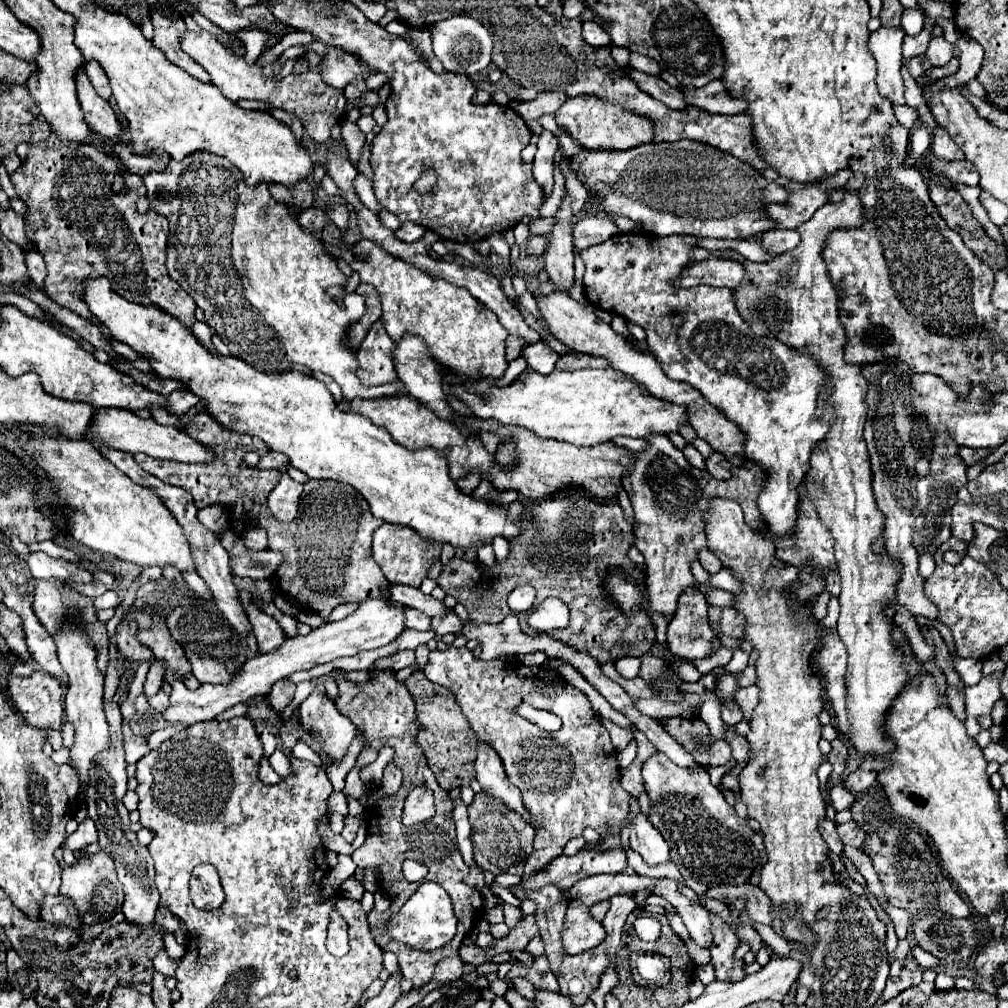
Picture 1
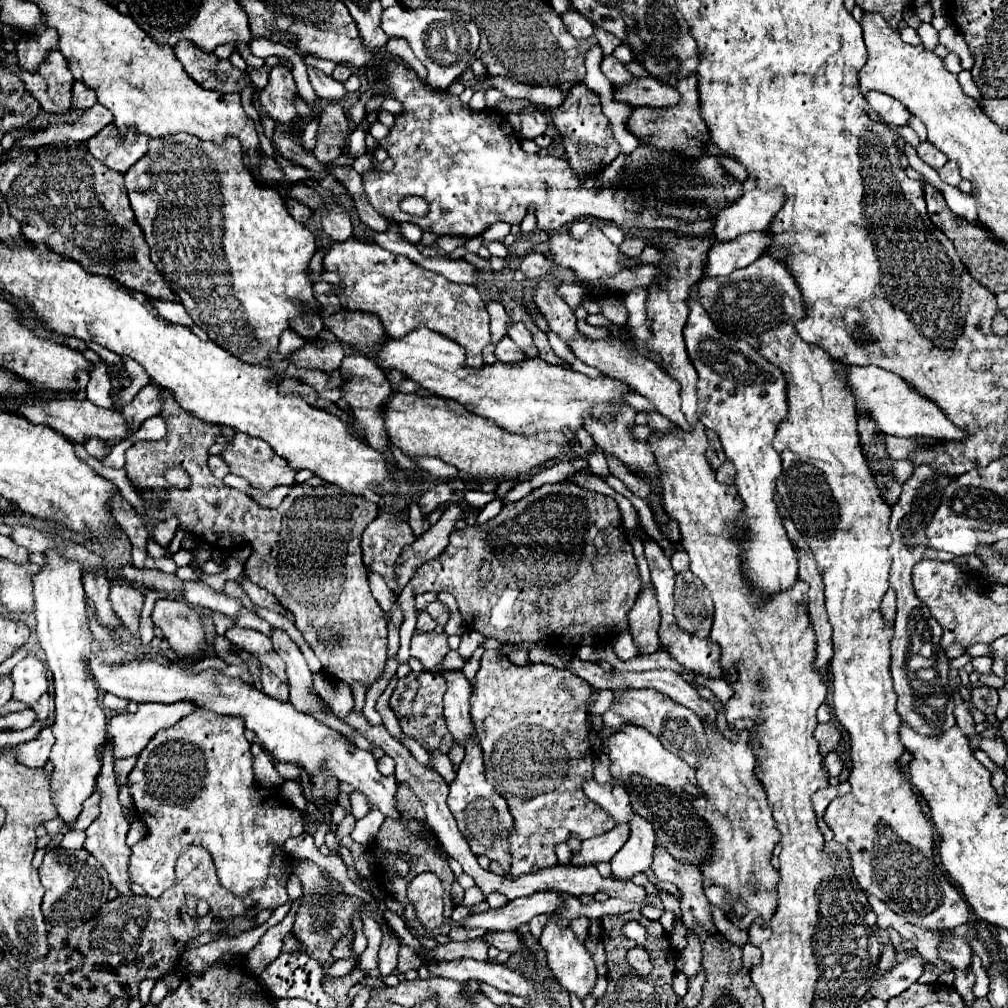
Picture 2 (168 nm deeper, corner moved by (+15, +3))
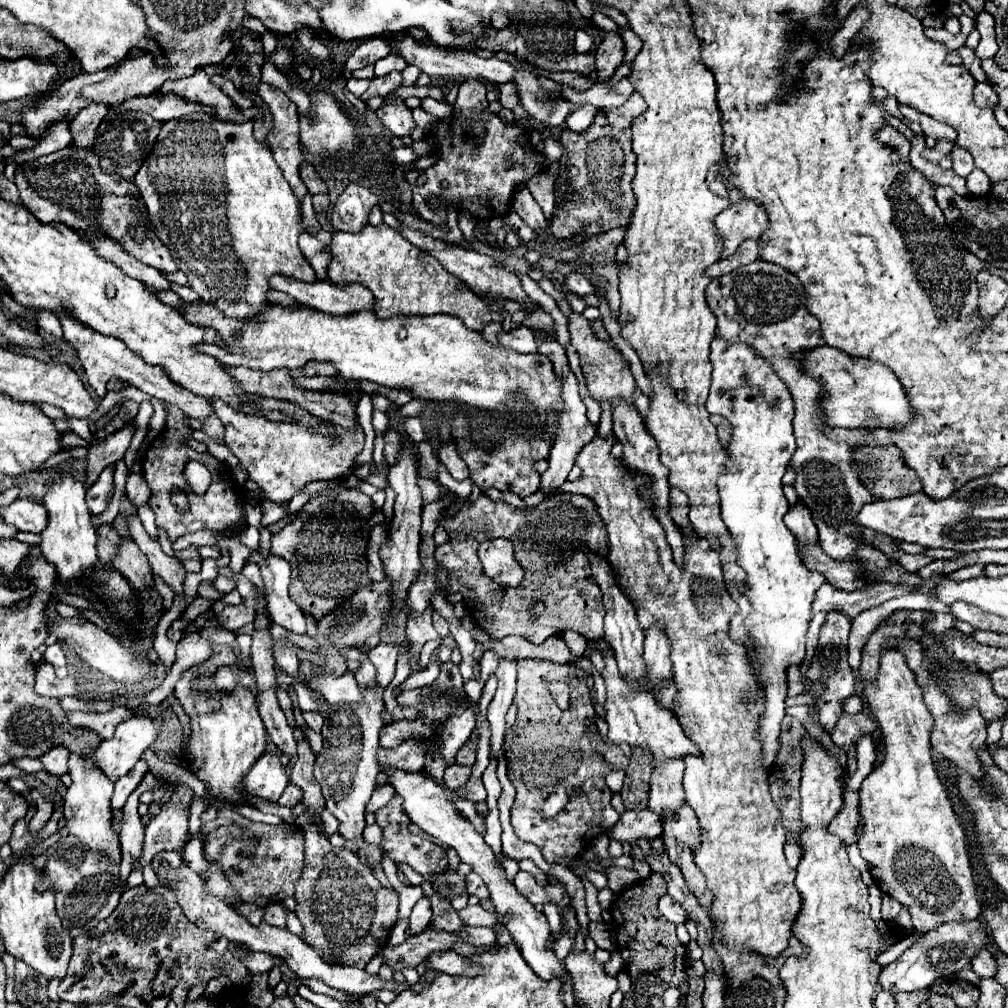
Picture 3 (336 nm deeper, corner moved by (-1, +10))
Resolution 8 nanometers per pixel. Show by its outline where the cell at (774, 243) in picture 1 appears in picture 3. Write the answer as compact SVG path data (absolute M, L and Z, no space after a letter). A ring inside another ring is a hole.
M754 238L744 240L740 244L740 248L732 256L728 256L728 258L718 260L716 264L712 264L708 268L708 276L710 278L718 278L718 276L724 276L724 274L740 268L740 266L746 266L746 264L758 260L760 258L760 246L758 244L760 244L760 240L754 240Z

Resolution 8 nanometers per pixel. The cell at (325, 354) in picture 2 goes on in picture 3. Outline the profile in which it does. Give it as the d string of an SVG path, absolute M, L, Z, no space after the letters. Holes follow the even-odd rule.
M308 362L304 366L306 376L336 376L334 364L320 364L320 362Z

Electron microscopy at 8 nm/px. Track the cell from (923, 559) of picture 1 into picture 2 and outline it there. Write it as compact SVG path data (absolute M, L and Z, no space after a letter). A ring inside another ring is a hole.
M890 589L884 599L882 599L882 615L884 615L884 621L886 623L894 623L894 617L896 617L896 593Z

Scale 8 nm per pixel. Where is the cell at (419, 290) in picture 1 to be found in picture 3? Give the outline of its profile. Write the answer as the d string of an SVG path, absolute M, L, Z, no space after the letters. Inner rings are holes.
M382 224L378 228L364 226L358 234L336 232L328 246L332 262L328 278L338 284L362 284L376 296L374 314L378 318L390 316L424 316L424 314L450 314L460 318L466 328L482 332L490 322L502 322L502 312L490 310L488 302L474 294L460 278L450 274L434 256L416 248L398 230Z

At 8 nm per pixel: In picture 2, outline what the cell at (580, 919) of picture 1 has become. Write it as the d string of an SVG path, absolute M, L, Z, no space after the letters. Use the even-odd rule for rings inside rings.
M552 915L552 921L544 927L542 937L538 939L538 943L544 949L546 963L548 963L550 971L554 973L554 977L558 979L558 983L562 987L566 987L570 993L574 993L578 999L584 999L584 997L588 997L592 993L592 987L594 987L596 977L598 977L596 967L594 967L594 961L592 961L590 953L586 951L584 943L580 943L574 937L572 929L560 929L554 919L558 919L558 915Z

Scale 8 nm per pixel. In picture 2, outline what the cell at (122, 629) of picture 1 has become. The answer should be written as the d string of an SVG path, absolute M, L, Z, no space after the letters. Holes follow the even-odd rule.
M84 571L84 589L86 589L86 597L96 607L98 621L108 629L120 629L120 619L116 617L112 603L108 599L110 579L106 575L102 575L102 571L98 571L98 573Z

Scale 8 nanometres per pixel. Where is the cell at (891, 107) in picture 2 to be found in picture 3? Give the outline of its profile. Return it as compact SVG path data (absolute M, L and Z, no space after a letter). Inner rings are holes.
M898 104L898 110L900 110L900 114L906 120L918 122L926 136L932 136L932 138L948 138L950 142L954 142L956 132L954 132L952 126L948 126L944 122L938 122L938 120L932 120L930 116L924 116L922 112L916 112L916 108L908 108L908 104Z

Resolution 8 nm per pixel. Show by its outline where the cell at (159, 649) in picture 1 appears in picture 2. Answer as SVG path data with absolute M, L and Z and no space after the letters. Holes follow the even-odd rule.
M112 579L110 581L110 601L114 605L116 615L124 623L124 627L132 633L138 633L140 611L144 603L142 591L136 587L130 587L124 579Z

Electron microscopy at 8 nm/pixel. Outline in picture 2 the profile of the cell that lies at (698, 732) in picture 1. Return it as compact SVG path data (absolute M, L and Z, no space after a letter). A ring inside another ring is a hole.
M616 689L614 701L612 701L610 709L602 715L602 719L604 719L604 727L600 733L604 733L604 735L610 735L612 731L616 731L618 725L624 725L624 723L636 723L636 725L646 727L654 737L660 739L660 743L670 753L682 757L690 767L696 767L700 755L708 755L706 731L704 731L704 725L698 719L698 715L692 709L672 701L670 697L666 697L660 691L654 691L654 689Z

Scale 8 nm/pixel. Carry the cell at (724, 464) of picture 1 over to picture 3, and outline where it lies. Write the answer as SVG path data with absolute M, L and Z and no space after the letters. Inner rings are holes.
M710 416L710 420L716 424L720 444L726 448L730 444L730 422L726 418L722 418L722 416Z

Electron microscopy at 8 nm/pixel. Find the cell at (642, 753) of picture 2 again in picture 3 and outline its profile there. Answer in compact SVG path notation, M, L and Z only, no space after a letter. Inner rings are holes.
M596 642L596 650L602 652L602 656L606 658L606 668L602 672L602 678L606 682L606 724L608 724L608 740L614 744L628 744L628 746L638 746L644 748L646 752L652 754L652 766L660 766L666 764L668 760L674 758L684 758L688 754L696 756L696 752L700 752L696 748L696 744L684 734L682 726L678 724L676 716L670 710L664 710L660 706L656 706L654 696L640 688L638 694L632 694L630 688L622 682L614 654L606 652L608 644L606 642Z

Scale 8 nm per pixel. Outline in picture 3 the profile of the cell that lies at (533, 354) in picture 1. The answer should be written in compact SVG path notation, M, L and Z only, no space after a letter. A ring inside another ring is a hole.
M514 328L510 332L500 332L498 334L498 340L504 348L510 348L510 350L516 350L520 354L528 354L528 352L536 352L536 338L534 338L534 332L530 328Z

